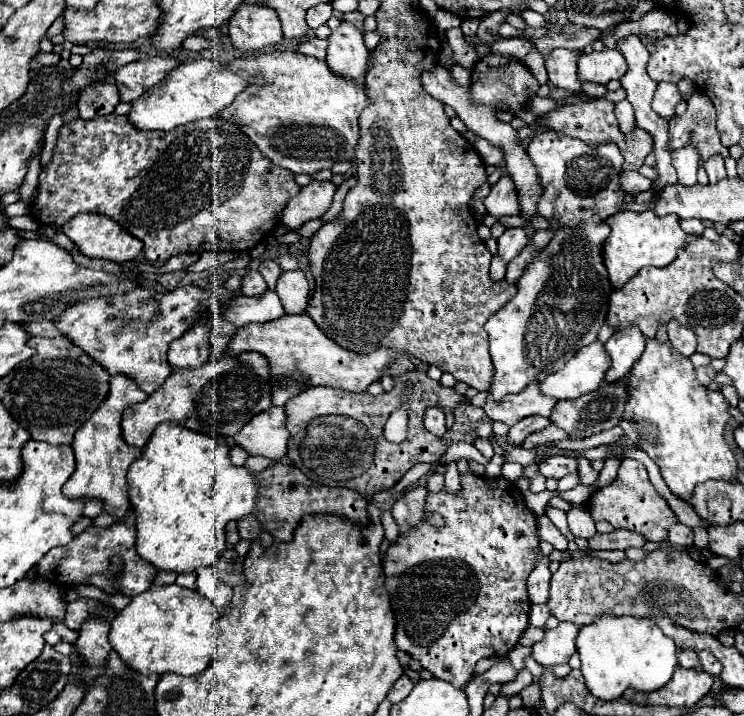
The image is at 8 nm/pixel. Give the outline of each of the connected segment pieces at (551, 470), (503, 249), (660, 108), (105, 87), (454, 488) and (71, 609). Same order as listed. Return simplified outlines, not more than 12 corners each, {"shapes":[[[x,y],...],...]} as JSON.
{"shapes":[[[570,456],[542,460],[540,474],[556,480],[578,470]],[[523,228],[498,238],[498,254],[510,262],[526,246]],[[660,82],[652,110],[670,120],[682,100],[678,86]],[[92,84],[80,92],[80,118],[108,114],[120,102],[114,84]],[[448,465],[444,486],[459,492],[461,486],[457,465]],[[76,598],[66,608],[64,624],[80,630],[98,600]]]}

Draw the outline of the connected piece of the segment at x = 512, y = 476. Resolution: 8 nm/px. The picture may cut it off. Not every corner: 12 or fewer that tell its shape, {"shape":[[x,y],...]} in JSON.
{"shape":[[504,464],[502,476],[516,482],[522,476],[520,464]]}

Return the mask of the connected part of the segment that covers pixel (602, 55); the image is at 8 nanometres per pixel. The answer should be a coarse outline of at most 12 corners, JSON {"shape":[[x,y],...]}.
{"shape":[[618,50],[582,54],[580,82],[620,80],[628,64]]}

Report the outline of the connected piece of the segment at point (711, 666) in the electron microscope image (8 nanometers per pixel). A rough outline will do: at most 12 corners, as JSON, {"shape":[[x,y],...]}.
{"shape":[[706,650],[698,652],[702,670],[720,676],[722,664]]}

